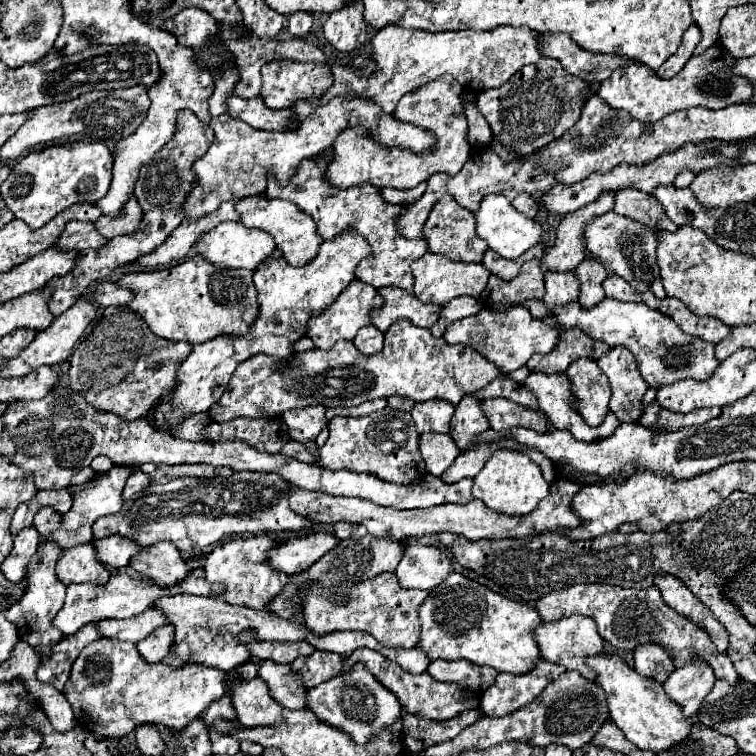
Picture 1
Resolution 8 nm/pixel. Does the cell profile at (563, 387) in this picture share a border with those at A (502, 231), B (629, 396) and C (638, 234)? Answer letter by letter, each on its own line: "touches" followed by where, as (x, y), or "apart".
A: apart
B: touches (615, 416)
C: apart

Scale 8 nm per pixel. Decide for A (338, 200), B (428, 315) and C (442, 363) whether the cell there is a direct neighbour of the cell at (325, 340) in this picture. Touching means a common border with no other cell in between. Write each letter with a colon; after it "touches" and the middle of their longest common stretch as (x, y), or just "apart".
A: touches (366, 283)
B: touches (379, 307)
C: touches (333, 345)

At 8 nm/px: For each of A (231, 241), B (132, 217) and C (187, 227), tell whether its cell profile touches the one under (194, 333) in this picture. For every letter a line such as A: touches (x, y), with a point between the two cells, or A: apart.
A: touches (222, 265)
B: apart
C: touches (169, 264)

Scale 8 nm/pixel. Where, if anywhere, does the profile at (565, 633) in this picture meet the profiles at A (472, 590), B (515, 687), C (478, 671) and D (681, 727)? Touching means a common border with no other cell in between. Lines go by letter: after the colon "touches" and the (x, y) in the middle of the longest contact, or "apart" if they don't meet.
A: touches (537, 642)
B: touches (554, 662)
C: apart
D: touches (590, 666)

